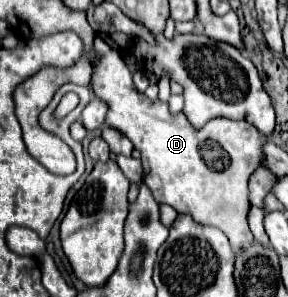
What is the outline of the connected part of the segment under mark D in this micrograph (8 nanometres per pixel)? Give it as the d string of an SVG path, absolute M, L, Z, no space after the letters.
M99 33L95 37L93 51L95 51L95 67L93 67L91 87L93 87L93 93L101 101L105 101L109 107L105 123L107 123L107 127L115 127L125 137L129 137L131 143L135 145L135 149L141 153L143 183L147 183L153 197L159 199L159 203L171 205L179 213L189 213L197 223L219 227L227 235L227 239L235 251L243 249L245 245L251 245L253 235L247 225L247 215L249 215L247 181L249 181L249 175L257 167L263 165L261 163L261 157L263 157L261 147L263 147L265 137L259 135L259 131L255 131L255 127L247 121L231 121L231 119L223 119L223 117L211 119L203 129L195 131L187 123L187 117L183 113L171 115L167 103L151 101L135 89L133 73L129 71L125 59L123 59L123 51L111 39L111 35Z

